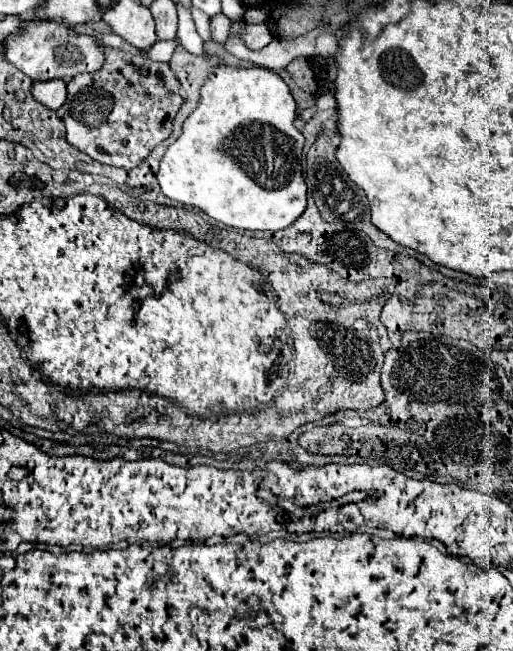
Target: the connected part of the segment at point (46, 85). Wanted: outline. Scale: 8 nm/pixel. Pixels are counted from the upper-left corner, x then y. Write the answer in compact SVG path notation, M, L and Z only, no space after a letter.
M49 80L41 84L33 84L33 96L47 108L59 110L67 98L67 84L65 80Z

